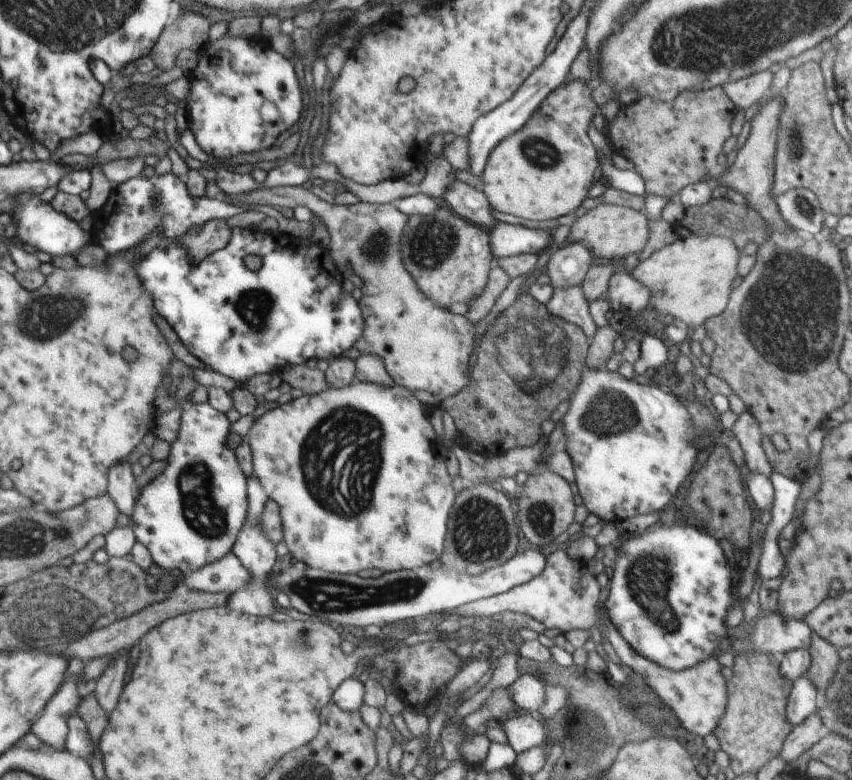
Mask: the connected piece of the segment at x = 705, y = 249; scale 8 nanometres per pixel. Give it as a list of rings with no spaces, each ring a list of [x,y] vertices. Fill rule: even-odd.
[[[717,224],[707,236],[693,235],[677,239],[669,246],[658,250],[649,258],[638,262],[630,270],[642,286],[650,290],[648,306],[652,310],[673,316],[688,327],[706,325],[712,316],[725,312],[731,297],[732,282],[738,277],[738,262],[742,252],[736,248],[732,239]]]

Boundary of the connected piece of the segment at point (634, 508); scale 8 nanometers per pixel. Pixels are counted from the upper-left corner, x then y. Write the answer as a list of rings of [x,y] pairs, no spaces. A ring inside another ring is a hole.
[[[605,367],[585,370],[560,425],[566,435],[561,447],[574,464],[578,494],[588,512],[616,523],[664,508],[698,458],[688,418],[681,399],[668,390],[638,384]]]

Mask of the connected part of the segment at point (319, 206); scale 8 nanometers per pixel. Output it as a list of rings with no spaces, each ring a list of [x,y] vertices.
[[[259,185],[250,194],[225,195],[232,200],[250,205],[279,206],[291,209],[306,206],[328,228],[331,238],[328,248],[332,261],[350,263],[354,273],[361,278],[364,284],[363,295],[359,302],[362,316],[364,316],[364,330],[362,330],[362,336],[356,340],[354,348],[359,350],[362,355],[378,354],[395,385],[404,386],[410,390],[414,397],[426,406],[428,404],[430,406],[441,405],[445,399],[448,399],[448,396],[454,396],[466,388],[468,370],[470,370],[468,362],[475,340],[475,326],[465,316],[454,314],[448,308],[426,298],[424,292],[421,292],[418,284],[414,282],[412,274],[404,267],[404,260],[400,254],[400,238],[404,234],[406,222],[410,220],[408,215],[402,214],[394,204],[368,204],[368,202],[360,202],[353,206],[328,204],[306,187],[298,186],[267,188],[265,185]]]

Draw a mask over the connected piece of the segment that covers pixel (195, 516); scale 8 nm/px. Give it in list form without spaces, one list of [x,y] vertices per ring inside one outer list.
[[[191,403],[182,412],[180,432],[170,446],[170,456],[164,472],[141,490],[132,512],[132,530],[136,541],[150,552],[157,568],[165,572],[188,573],[199,570],[232,551],[236,536],[246,520],[246,477],[240,469],[232,448],[226,440],[230,429],[227,416],[209,403]]]

